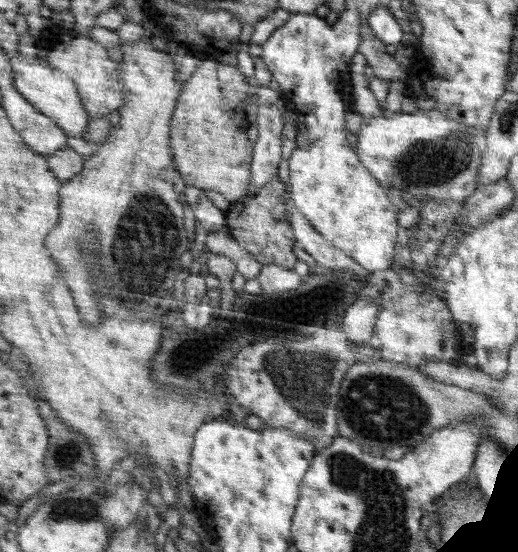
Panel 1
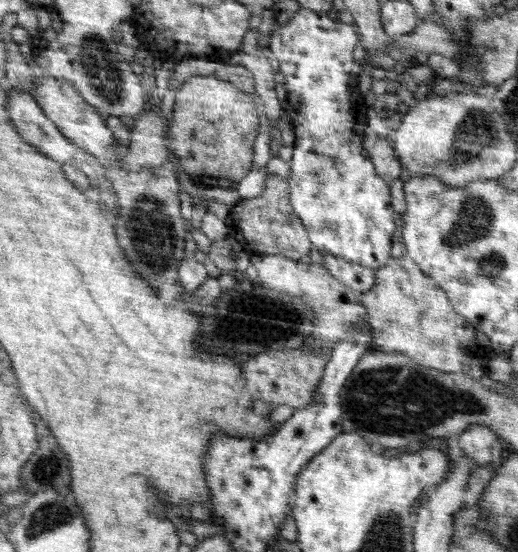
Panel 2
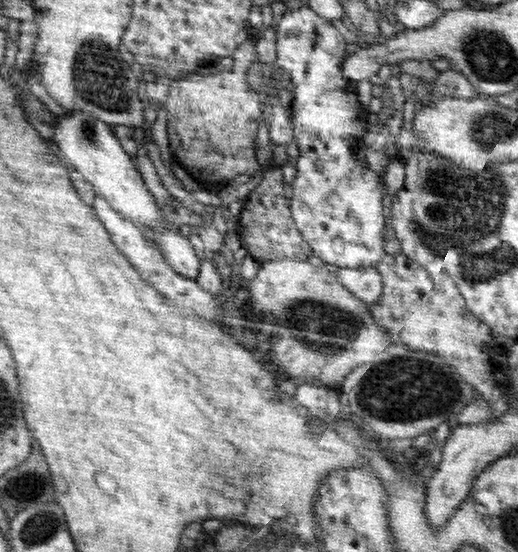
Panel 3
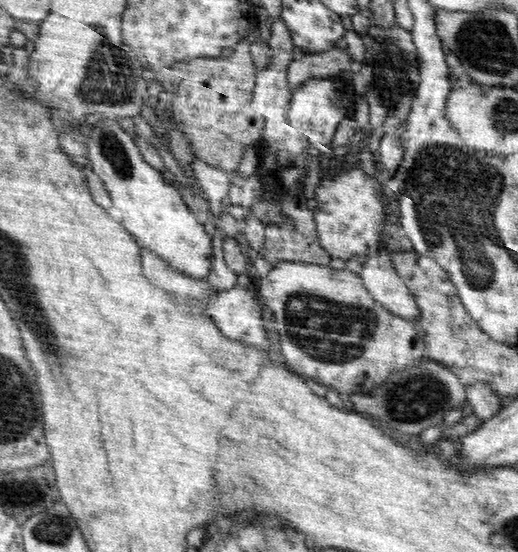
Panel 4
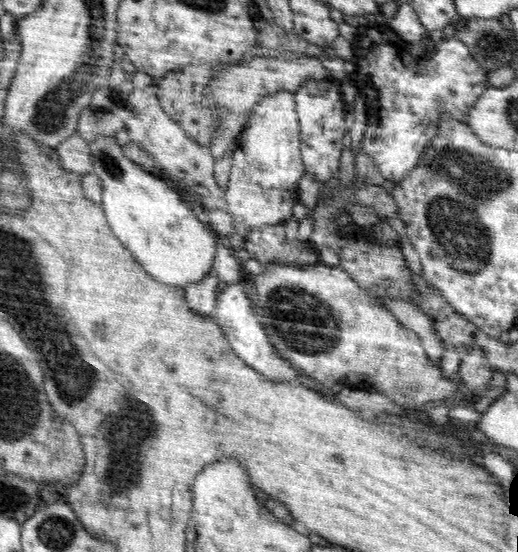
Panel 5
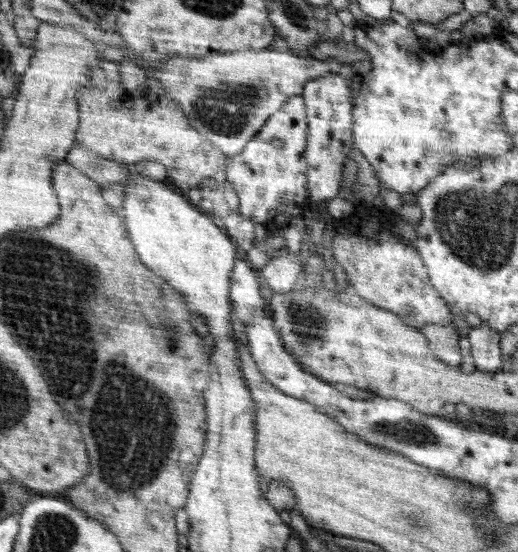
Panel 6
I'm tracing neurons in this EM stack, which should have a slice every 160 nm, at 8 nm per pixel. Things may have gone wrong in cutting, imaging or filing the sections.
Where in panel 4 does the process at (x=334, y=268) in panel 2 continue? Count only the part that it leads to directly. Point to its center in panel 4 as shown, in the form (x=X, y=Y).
(x=378, y=273)

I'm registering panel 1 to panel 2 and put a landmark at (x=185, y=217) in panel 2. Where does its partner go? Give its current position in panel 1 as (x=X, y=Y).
(x=185, y=217)

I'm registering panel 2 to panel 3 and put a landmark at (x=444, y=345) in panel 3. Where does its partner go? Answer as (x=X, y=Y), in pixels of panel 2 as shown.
(x=440, y=351)

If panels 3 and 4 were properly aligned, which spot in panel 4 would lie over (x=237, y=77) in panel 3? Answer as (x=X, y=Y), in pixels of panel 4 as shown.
(x=233, y=67)

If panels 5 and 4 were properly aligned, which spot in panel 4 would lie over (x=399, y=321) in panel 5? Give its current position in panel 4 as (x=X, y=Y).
(x=414, y=328)

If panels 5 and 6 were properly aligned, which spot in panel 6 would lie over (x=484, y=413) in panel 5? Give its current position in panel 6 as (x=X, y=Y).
(x=491, y=416)

